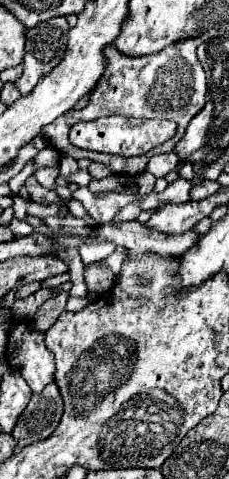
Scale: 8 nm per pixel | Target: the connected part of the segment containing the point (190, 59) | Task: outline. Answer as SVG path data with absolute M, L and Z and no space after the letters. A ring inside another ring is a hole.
M202 37L184 39L180 43L174 43L174 45L162 49L160 53L152 53L152 55L144 55L144 57L126 57L126 55L118 53L114 47L106 47L106 59L110 59L110 63L106 63L106 71L102 73L102 79L98 79L98 83L90 95L88 105L84 109L72 109L68 113L60 115L58 119L54 119L54 123L46 125L42 129L42 133L48 135L48 143L60 155L70 155L74 159L88 157L92 161L108 165L116 175L138 177L140 173L146 171L149 157L168 153L174 149L174 145L184 135L190 119L194 115L198 115L206 105L206 73L204 73L202 65L198 63L198 57L196 57L196 49L200 43L204 43ZM106 115L174 119L178 123L178 135L174 135L172 139L168 139L166 143L152 149L148 154L130 158L114 157L114 155L100 153L100 151L86 151L86 149L74 147L70 143L68 131L74 123L90 121L90 119L98 119L98 117L106 117Z

